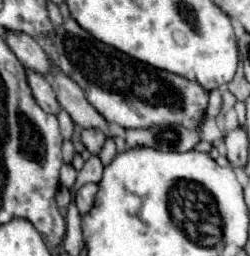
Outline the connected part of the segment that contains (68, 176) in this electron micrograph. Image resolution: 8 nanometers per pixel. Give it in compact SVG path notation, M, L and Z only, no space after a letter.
M63 164L61 166L61 184L65 188L71 188L73 182L75 182L75 178L77 178L77 170L73 168L73 164Z

